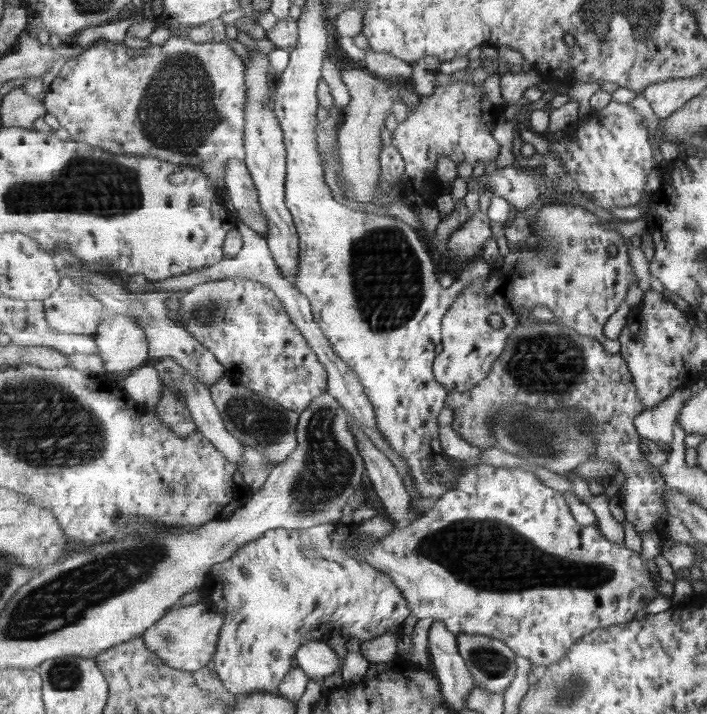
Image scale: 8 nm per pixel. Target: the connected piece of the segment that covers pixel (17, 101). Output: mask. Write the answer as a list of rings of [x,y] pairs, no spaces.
[[[21,88],[7,93],[1,107],[3,125],[33,129],[33,122],[48,113],[44,100],[25,94]]]

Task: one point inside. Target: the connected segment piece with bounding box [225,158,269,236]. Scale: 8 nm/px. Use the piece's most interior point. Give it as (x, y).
(244, 194)

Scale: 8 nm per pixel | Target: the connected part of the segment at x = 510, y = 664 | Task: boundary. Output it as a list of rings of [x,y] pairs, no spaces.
[[[463,633],[458,636],[458,646],[477,684],[485,685],[489,692],[494,693],[506,691],[512,685],[517,674],[516,651],[505,641],[489,635]]]

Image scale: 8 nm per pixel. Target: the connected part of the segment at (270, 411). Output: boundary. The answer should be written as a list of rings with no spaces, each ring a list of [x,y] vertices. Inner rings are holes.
[[[229,375],[221,377],[210,390],[228,430],[244,446],[257,448],[267,462],[272,465],[281,464],[297,449],[297,426],[300,421],[300,413],[283,408],[270,398],[236,382]]]

